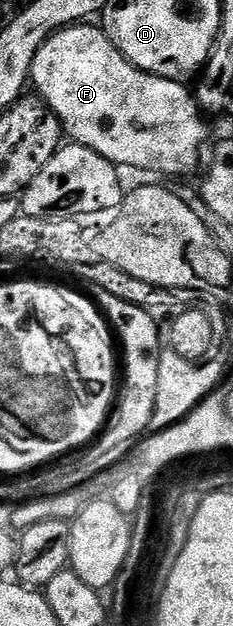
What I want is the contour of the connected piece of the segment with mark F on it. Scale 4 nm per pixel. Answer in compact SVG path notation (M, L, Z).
M75 25L72 27L63 27L62 30L54 32L54 36L47 41L43 47L38 50L34 58L34 64L30 67L30 77L32 87L35 92L48 104L51 111L56 113L56 117L62 122L65 134L70 135L75 144L80 147L87 147L96 153L100 153L100 157L104 157L109 163L117 165L119 168L135 167L138 171L159 171L162 175L186 175L198 163L198 154L202 151L202 146L206 143L210 131L206 128L207 116L198 106L198 100L195 92L190 91L185 82L176 79L162 79L159 75L149 75L148 72L140 70L133 63L123 57L118 51L118 47L110 40L109 35L101 26L90 27L94 25Z

